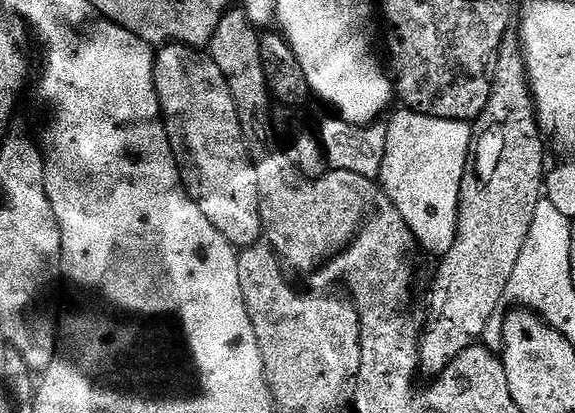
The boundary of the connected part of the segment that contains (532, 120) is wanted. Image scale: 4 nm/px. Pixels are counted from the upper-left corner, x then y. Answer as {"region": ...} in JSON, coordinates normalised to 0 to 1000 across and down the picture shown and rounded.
{"region":[[[880,85],[857,160],[857,208],[847,259],[823,303],[823,341],[816,349],[816,380],[809,387],[798,453],[795,567],[786,598],[765,625],[767,644],[760,651],[760,673],[746,709],[746,760],[739,768],[739,797],[736,787],[729,816],[729,893],[734,906],[769,903],[797,857],[842,818],[843,794],[857,772],[857,753],[871,714],[875,719],[880,712],[896,637],[903,637],[910,588],[923,559],[930,501],[944,482],[944,441],[951,416],[946,337],[927,252],[927,225],[920,218],[920,184],[913,169],[906,102],[897,87]]]}

